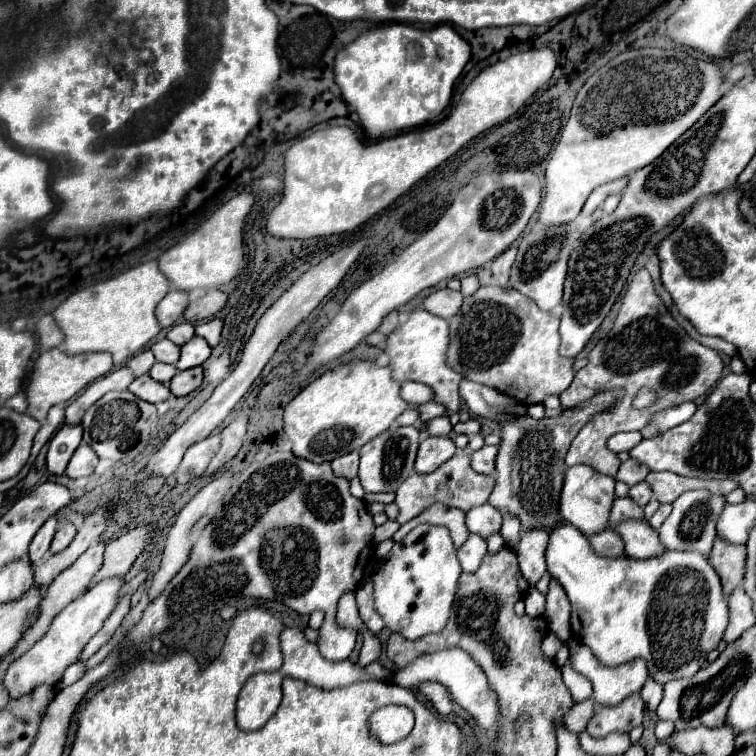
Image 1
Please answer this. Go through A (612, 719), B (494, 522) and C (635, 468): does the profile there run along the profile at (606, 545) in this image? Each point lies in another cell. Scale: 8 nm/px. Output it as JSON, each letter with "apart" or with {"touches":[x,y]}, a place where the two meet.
{"A":"apart","B":"apart","C":"apart"}

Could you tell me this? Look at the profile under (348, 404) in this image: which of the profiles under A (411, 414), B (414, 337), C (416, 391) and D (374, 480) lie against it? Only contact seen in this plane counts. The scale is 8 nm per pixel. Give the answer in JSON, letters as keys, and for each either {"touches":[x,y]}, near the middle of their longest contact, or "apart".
{"A":{"touches":[400,413]},"B":{"touches":[391,373]},"C":{"touches":[402,397]},"D":{"touches":[377,436]}}

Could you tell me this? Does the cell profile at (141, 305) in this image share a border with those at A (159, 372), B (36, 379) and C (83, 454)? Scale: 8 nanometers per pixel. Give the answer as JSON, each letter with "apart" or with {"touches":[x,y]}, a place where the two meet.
{"A":"apart","B":{"touches":[89,352]},"C":"apart"}

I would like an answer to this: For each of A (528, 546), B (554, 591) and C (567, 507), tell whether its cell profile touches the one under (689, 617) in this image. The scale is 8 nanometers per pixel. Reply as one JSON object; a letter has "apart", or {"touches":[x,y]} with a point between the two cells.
{"A":{"touches":[544,551]},"B":{"touches":[568,600]},"C":{"touches":[575,527]}}

